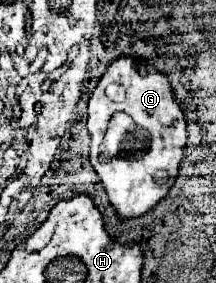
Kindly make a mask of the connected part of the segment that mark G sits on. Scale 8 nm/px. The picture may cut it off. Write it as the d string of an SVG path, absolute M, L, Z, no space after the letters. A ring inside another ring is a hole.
M131 56L115 60L99 80L93 96L89 98L87 128L91 134L89 160L95 172L99 174L101 184L117 216L121 220L129 220L153 210L175 184L179 164L183 158L183 148L187 142L185 118L173 98L167 76L157 70L151 70L149 64L141 64ZM141 68L149 68L149 70L141 70ZM117 112L129 114L139 128L149 132L149 140L143 140L141 148L105 150L103 140L109 128L109 120ZM143 148L145 148L145 158L143 162L137 162L143 156L141 152Z

